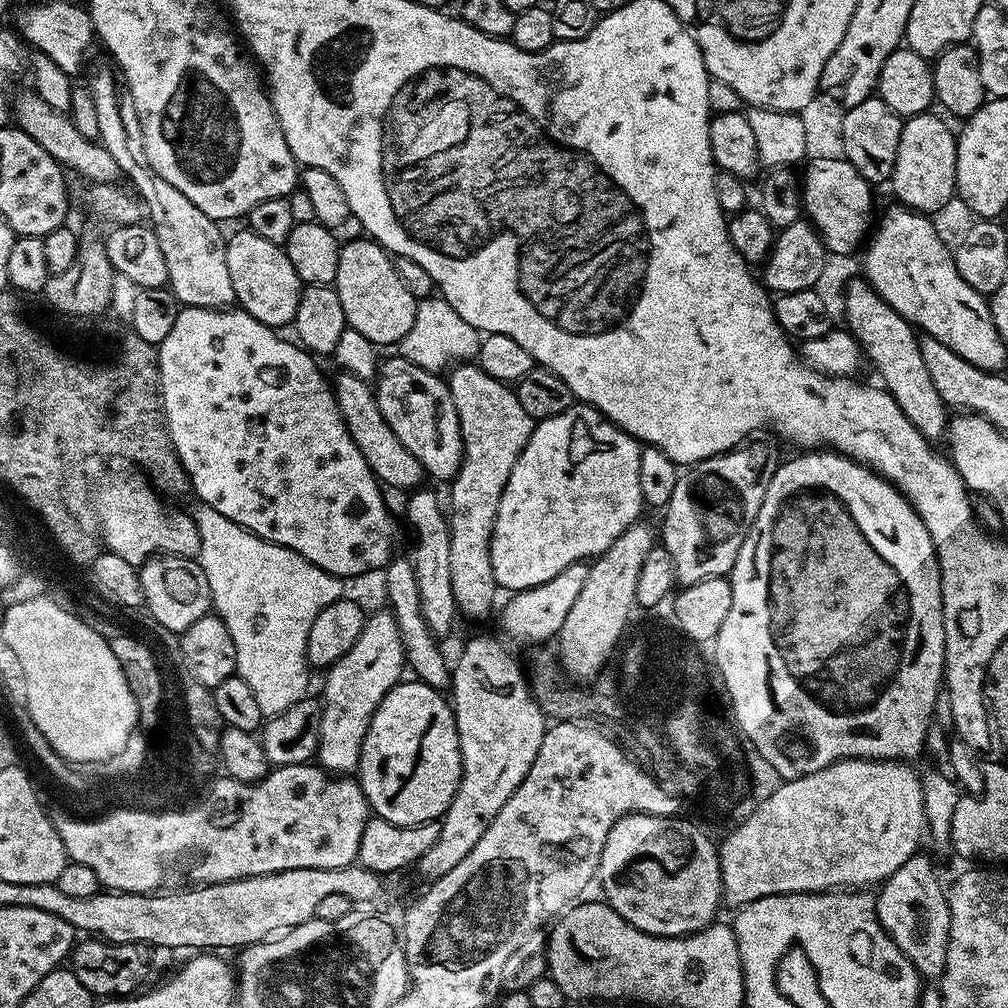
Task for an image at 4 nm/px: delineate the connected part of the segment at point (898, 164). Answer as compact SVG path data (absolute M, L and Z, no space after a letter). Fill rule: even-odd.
M931 111L909 116L902 126L902 138L898 138L898 158L894 158L894 174L890 189L901 200L905 209L921 214L933 214L956 196L956 136L948 129L947 119L939 120Z

